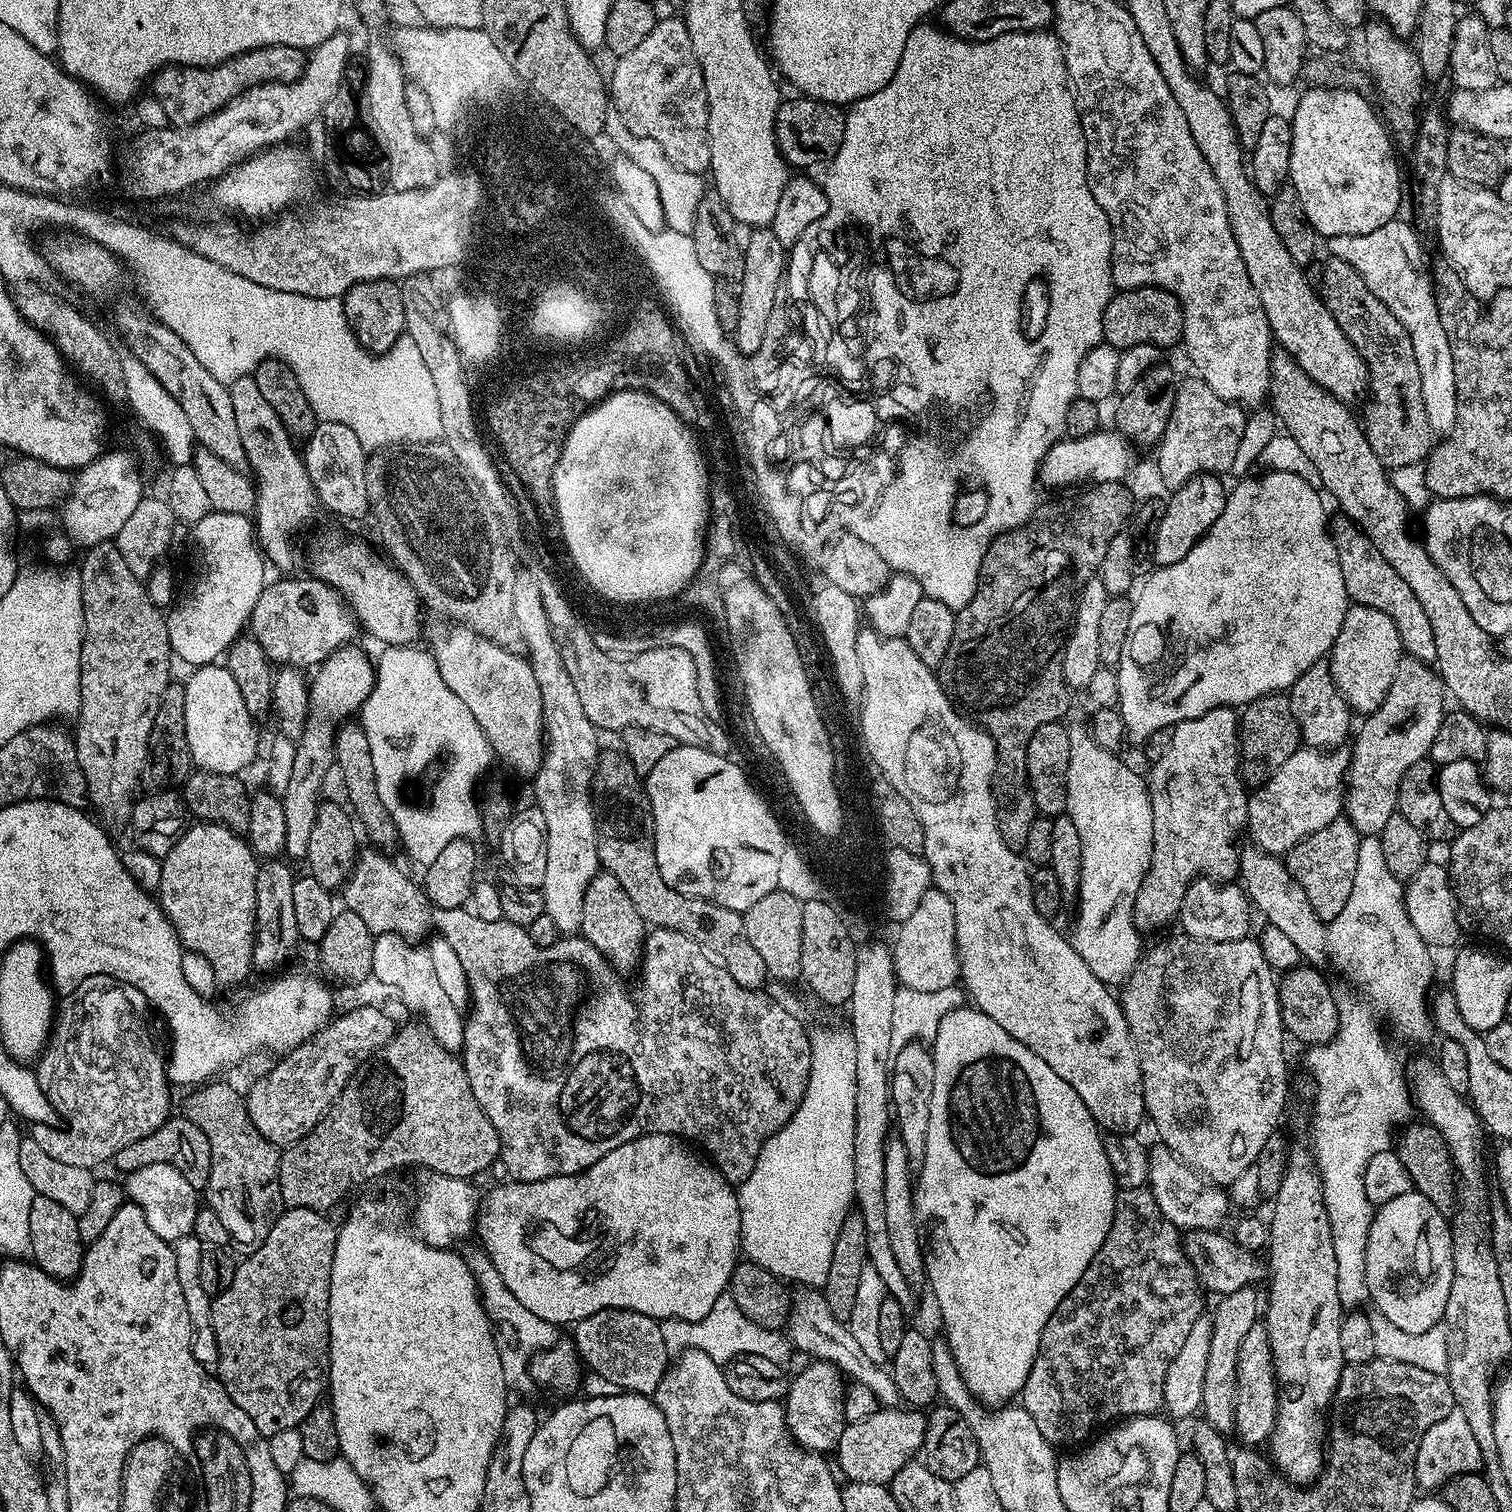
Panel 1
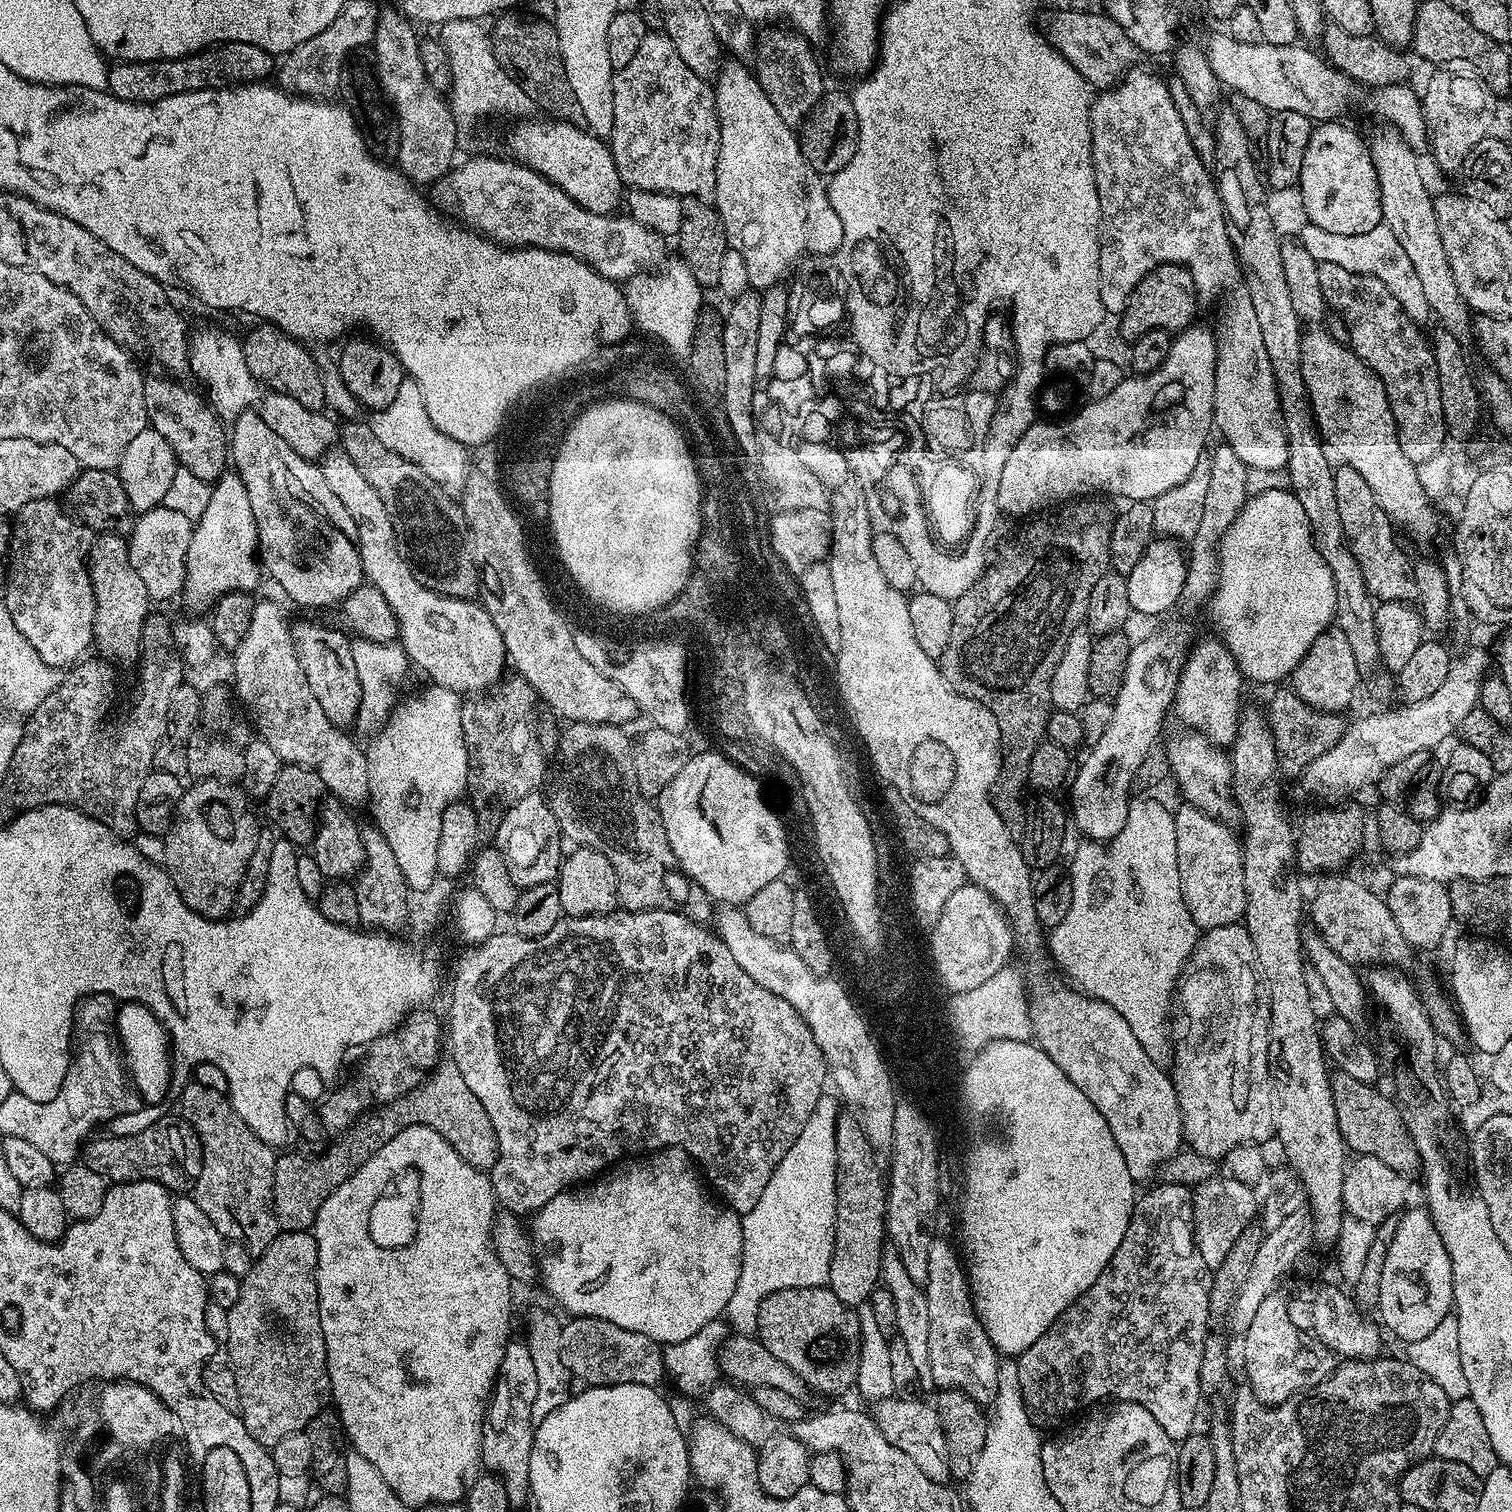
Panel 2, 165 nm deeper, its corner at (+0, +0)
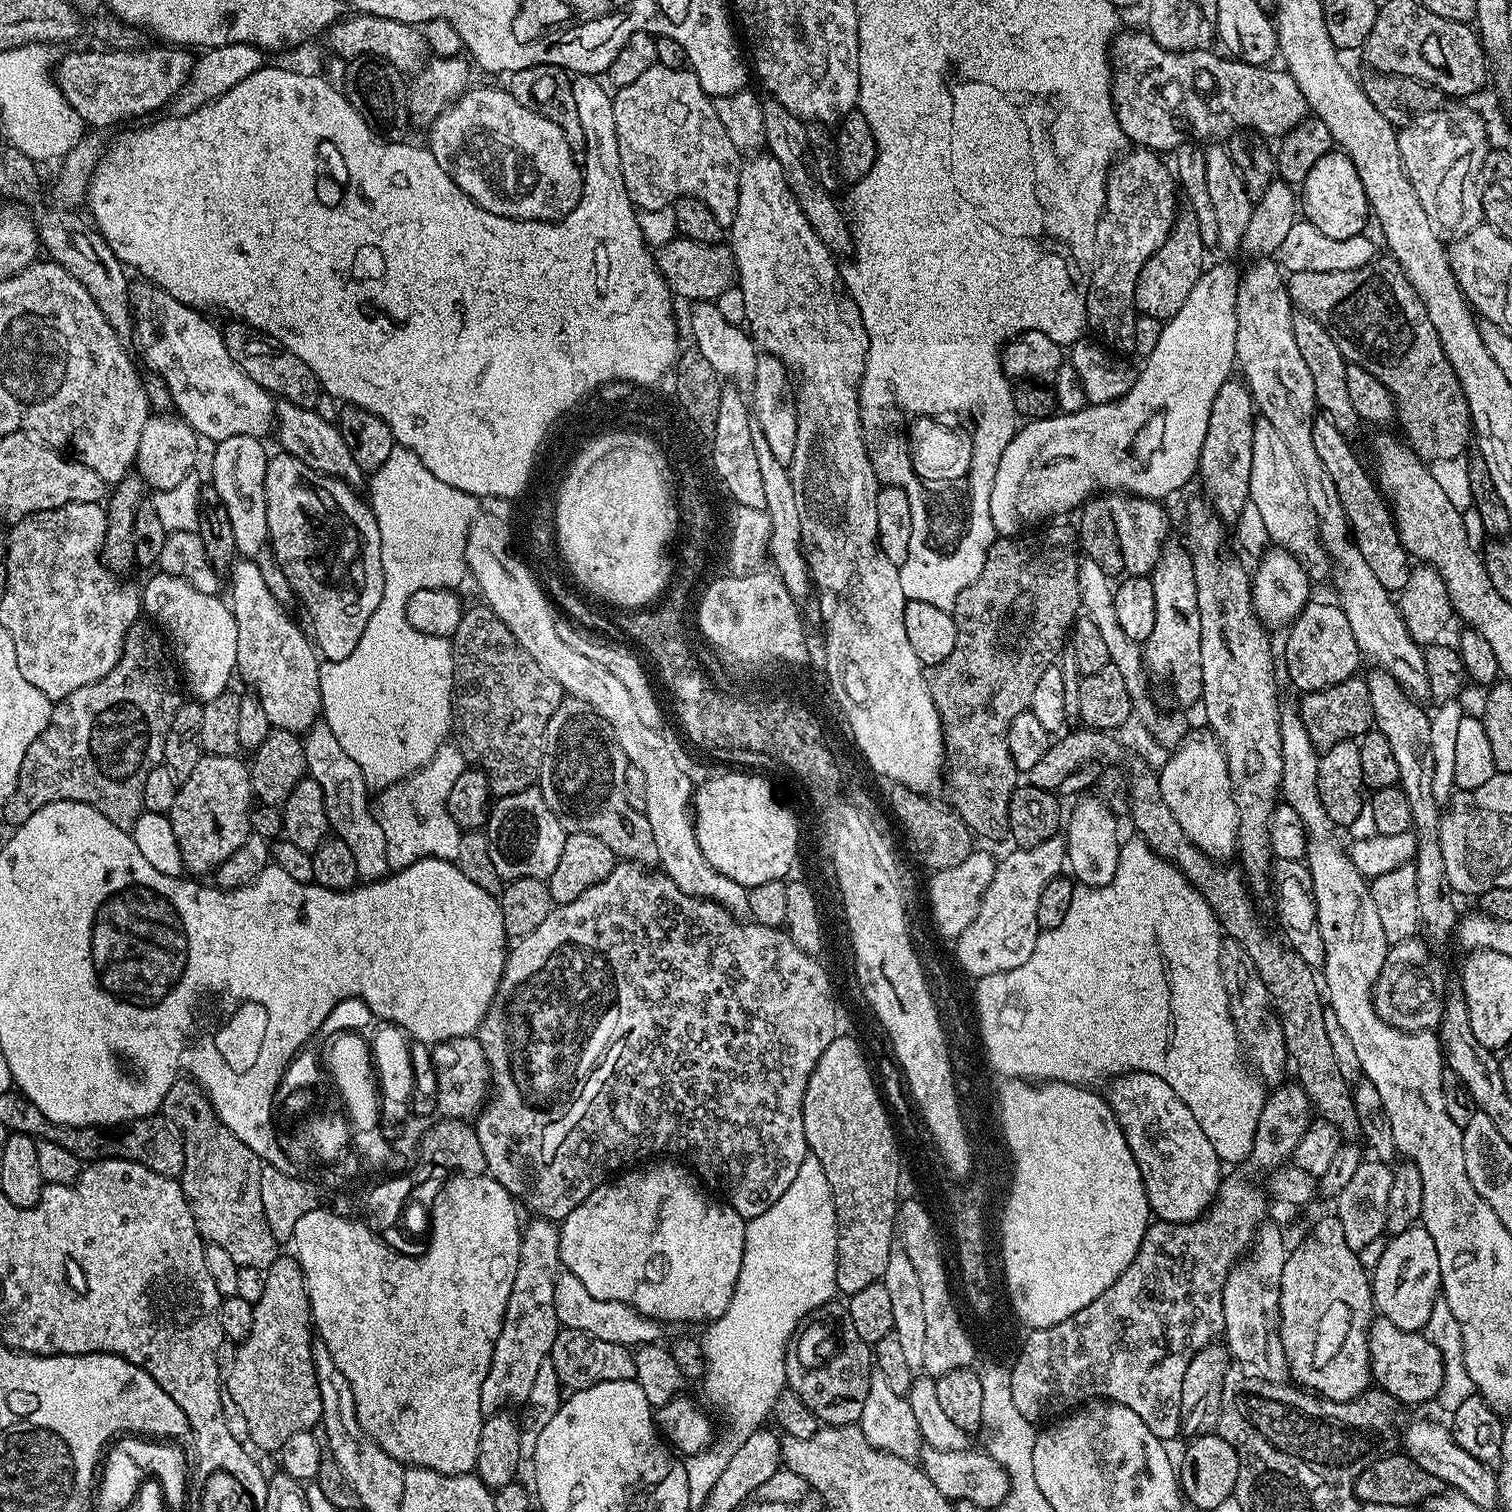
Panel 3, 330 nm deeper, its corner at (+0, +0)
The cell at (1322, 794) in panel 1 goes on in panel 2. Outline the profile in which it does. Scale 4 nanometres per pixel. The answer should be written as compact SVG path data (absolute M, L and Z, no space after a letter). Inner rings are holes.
M1469 647L1453 661L1446 682L1442 682L1430 698L1413 704L1401 703L1401 708L1393 712L1372 712L1361 720L1353 719L1342 738L1338 738L1326 754L1318 754L1318 758L1299 773L1301 790L1308 796L1317 796L1320 802L1340 802L1351 797L1348 796L1351 792L1362 791L1367 784L1375 785L1394 762L1402 762L1409 754L1436 750L1451 732L1453 735L1459 729L1462 718L1479 705L1480 687L1489 672L1489 653L1487 656L1480 648Z

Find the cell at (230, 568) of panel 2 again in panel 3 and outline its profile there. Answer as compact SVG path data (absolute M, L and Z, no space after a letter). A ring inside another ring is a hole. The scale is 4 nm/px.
M235 436L219 441L212 452L211 487L218 490L218 498L226 502L226 514L230 514L230 526L234 526L234 542L237 553L244 558L255 558L268 544L266 526L266 466L270 452L264 449L265 441L255 436Z

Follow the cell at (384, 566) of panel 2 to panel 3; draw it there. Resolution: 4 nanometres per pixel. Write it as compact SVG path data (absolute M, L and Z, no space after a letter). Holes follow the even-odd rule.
M280 400L276 405L275 427L278 432L280 428L279 447L298 458L298 462L306 462L310 470L320 472L323 476L332 476L343 484L359 486L360 483L365 483L366 473L360 469L358 462L354 462L346 446L346 438L342 438L339 427L333 421L322 418L311 408L294 406L290 402Z

